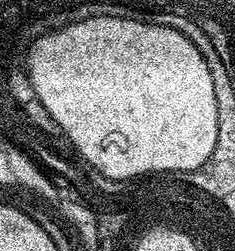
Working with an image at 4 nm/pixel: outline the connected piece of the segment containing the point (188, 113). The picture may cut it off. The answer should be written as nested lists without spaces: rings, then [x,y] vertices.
[[[139,18],[135,23],[124,23],[121,20],[98,19],[91,23],[81,23],[67,32],[58,32],[55,36],[47,36],[47,40],[39,40],[39,48],[35,48],[35,57],[31,59],[31,69],[35,84],[39,84],[39,97],[48,99],[51,104],[67,119],[67,126],[75,135],[81,150],[86,156],[95,161],[98,168],[106,169],[111,176],[132,176],[143,172],[143,168],[164,168],[166,170],[193,171],[210,160],[217,144],[217,106],[214,94],[214,78],[212,69],[207,69],[201,53],[195,49],[195,44],[186,31],[177,28],[167,28],[158,22],[146,24],[145,19]]]

